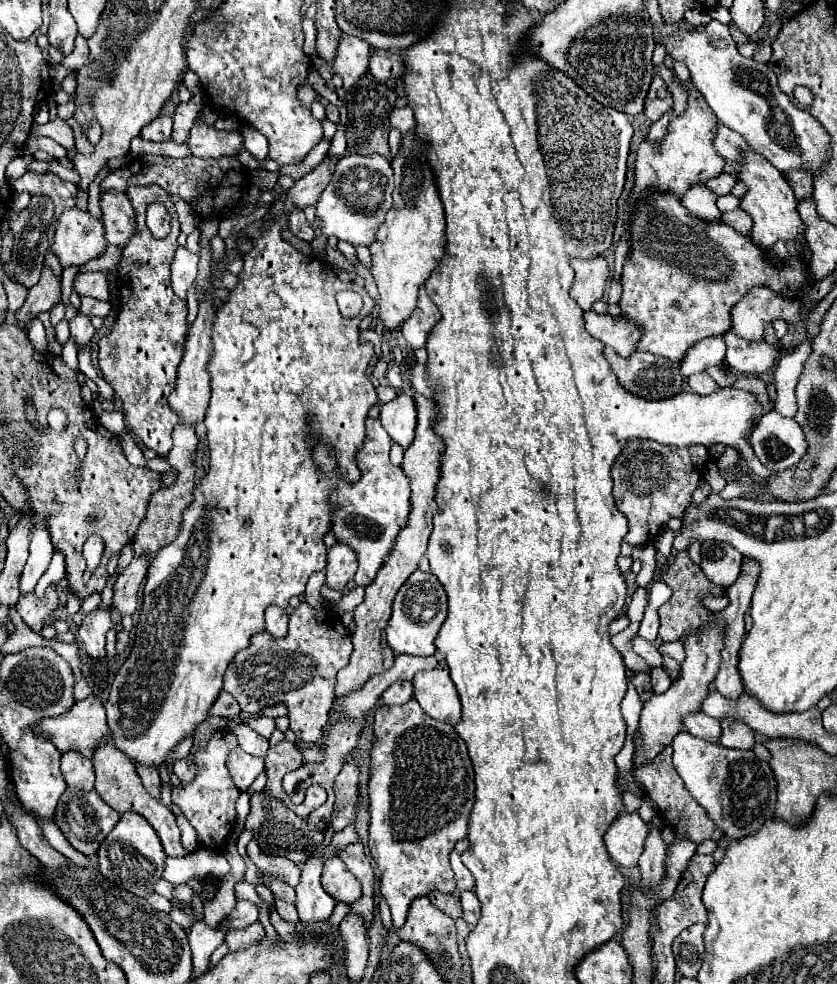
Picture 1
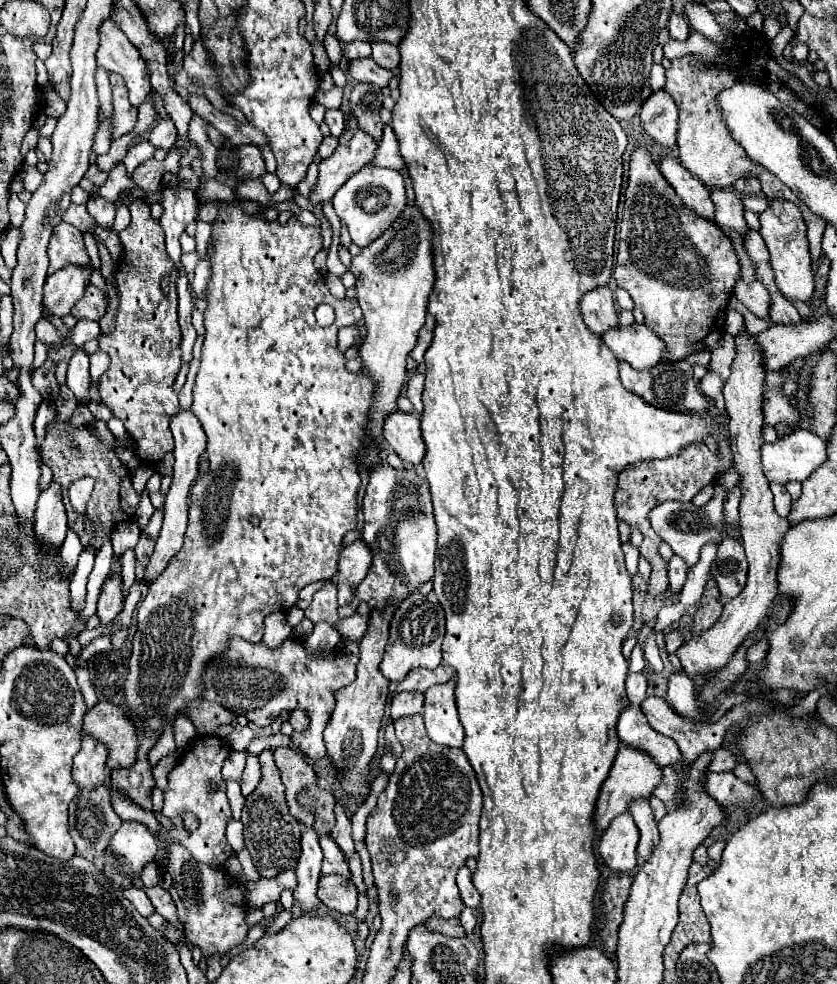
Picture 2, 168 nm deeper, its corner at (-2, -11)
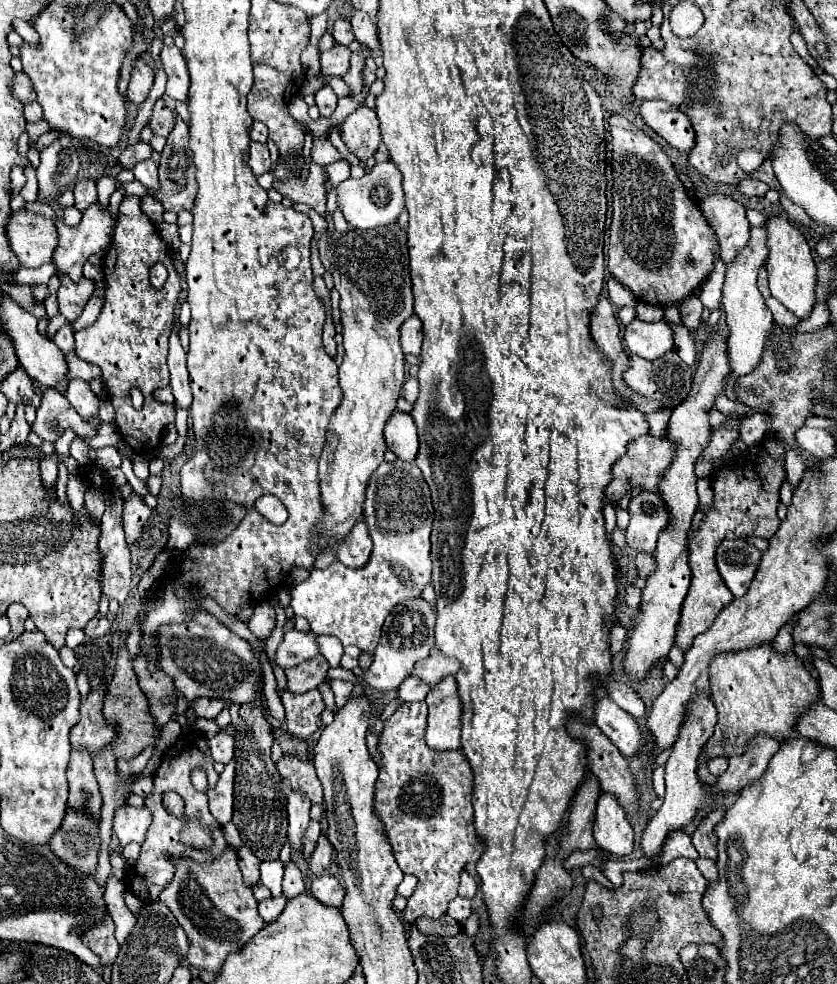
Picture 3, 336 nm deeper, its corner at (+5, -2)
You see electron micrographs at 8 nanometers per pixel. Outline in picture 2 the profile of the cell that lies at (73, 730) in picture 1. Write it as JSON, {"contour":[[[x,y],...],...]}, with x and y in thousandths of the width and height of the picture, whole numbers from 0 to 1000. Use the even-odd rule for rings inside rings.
{"contour":[[[118,715],[109,720],[99,734],[99,746],[109,746],[130,760],[128,780],[154,780],[164,774],[164,740],[149,724],[118,724]]]}

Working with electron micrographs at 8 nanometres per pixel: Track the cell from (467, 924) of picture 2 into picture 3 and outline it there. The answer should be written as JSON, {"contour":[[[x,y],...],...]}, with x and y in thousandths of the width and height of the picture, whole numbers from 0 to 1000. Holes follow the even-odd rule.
{"contour":[[[542,912],[535,920],[535,930],[540,930],[552,940],[564,930],[564,916],[554,912]]]}

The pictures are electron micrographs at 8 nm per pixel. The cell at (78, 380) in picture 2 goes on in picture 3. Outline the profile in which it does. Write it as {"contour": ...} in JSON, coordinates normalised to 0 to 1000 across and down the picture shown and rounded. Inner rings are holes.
{"contour":[[[86,385],[81,389],[81,395],[79,395],[79,405],[84,408],[84,412],[98,422],[98,426],[110,426],[117,422],[117,412],[119,412],[119,405],[110,399],[105,387],[100,385]]]}

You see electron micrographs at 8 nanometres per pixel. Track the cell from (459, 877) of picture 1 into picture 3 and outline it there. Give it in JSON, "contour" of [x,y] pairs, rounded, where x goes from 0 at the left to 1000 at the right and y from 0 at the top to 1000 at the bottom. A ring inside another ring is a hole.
{"contour":[[[552,885],[552,889],[550,889],[550,901],[547,901],[547,910],[550,912],[566,912],[566,908],[569,908],[569,903],[571,903],[571,899],[569,899],[569,895],[566,895],[566,891],[562,891],[557,885]]]}

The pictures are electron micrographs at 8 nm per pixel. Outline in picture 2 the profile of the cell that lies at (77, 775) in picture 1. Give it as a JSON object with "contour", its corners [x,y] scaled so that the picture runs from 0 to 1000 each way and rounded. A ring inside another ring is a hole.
{"contour":[[[99,748],[97,762],[87,770],[87,791],[99,801],[114,801],[128,793],[128,758],[111,748]]]}

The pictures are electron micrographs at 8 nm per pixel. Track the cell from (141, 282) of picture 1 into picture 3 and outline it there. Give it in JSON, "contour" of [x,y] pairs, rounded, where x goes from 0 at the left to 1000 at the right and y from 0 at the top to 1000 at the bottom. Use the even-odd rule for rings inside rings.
{"contour":[[[148,200],[143,218],[139,225],[136,245],[124,259],[124,288],[127,308],[112,330],[88,338],[91,361],[110,371],[117,371],[127,391],[129,405],[136,414],[136,430],[151,452],[162,460],[177,460],[191,454],[196,438],[208,430],[208,414],[191,410],[184,397],[201,391],[201,338],[208,328],[208,314],[217,296],[215,282],[201,257],[201,249],[191,243],[186,231],[167,212],[167,200]],[[191,265],[201,273],[201,286],[189,296],[177,286],[179,271]],[[165,393],[172,401],[172,414],[165,418],[158,414],[155,395]]]}

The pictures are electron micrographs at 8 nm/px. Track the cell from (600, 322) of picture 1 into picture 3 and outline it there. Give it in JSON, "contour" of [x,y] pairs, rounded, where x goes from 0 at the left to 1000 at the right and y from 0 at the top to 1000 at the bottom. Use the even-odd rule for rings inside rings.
{"contour":[[[757,324],[746,332],[746,353],[750,359],[781,367],[805,355],[805,336],[796,326],[772,328]]]}

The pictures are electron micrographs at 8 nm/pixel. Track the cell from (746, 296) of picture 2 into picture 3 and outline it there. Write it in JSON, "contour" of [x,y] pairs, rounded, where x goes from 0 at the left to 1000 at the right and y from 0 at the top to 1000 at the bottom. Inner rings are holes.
{"contour":[[[853,196],[836,202],[836,212],[860,243],[860,263],[872,269],[875,263],[884,259],[884,255],[894,249],[896,243],[891,210],[870,198]]]}

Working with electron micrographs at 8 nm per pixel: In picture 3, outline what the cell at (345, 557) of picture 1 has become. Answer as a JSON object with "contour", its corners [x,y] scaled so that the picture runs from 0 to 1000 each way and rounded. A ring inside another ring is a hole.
{"contour":[[[428,529],[423,538],[413,544],[413,548],[401,556],[404,570],[421,578],[435,576],[442,568],[442,562],[444,562],[444,548],[440,544],[435,529]]]}

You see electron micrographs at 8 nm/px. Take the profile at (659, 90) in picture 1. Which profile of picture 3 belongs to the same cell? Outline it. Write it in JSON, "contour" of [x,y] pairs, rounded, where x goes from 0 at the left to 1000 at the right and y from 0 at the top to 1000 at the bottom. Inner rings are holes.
{"contour":[[[774,101],[765,105],[765,117],[769,125],[781,131],[793,143],[810,153],[822,153],[829,147],[829,133],[820,117],[808,113],[798,103]]]}

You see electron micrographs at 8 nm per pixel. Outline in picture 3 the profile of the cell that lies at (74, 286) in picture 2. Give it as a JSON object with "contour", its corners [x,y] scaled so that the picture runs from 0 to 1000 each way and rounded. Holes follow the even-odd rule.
{"contour":[[[41,204],[41,206],[31,206],[29,212],[65,223],[65,227],[69,231],[69,237],[72,237],[72,247],[69,247],[69,251],[65,255],[65,263],[62,263],[69,282],[81,279],[86,286],[93,286],[93,284],[98,284],[98,271],[100,271],[100,267],[105,265],[108,259],[112,259],[112,257],[115,259],[127,259],[127,255],[131,251],[131,239],[136,237],[136,227],[134,227],[131,214],[122,214],[117,206],[100,214],[100,221],[98,221],[98,225],[91,231],[81,231],[74,223],[69,223],[60,208],[50,208],[50,206]]]}

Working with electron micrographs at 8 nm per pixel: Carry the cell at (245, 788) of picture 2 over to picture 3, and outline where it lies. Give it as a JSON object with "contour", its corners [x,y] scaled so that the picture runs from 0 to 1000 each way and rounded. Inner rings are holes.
{"contour":[[[272,775],[270,782],[263,786],[263,794],[256,800],[256,804],[249,804],[251,810],[251,826],[253,830],[268,838],[278,829],[280,821],[280,786],[282,786],[282,775]]]}

